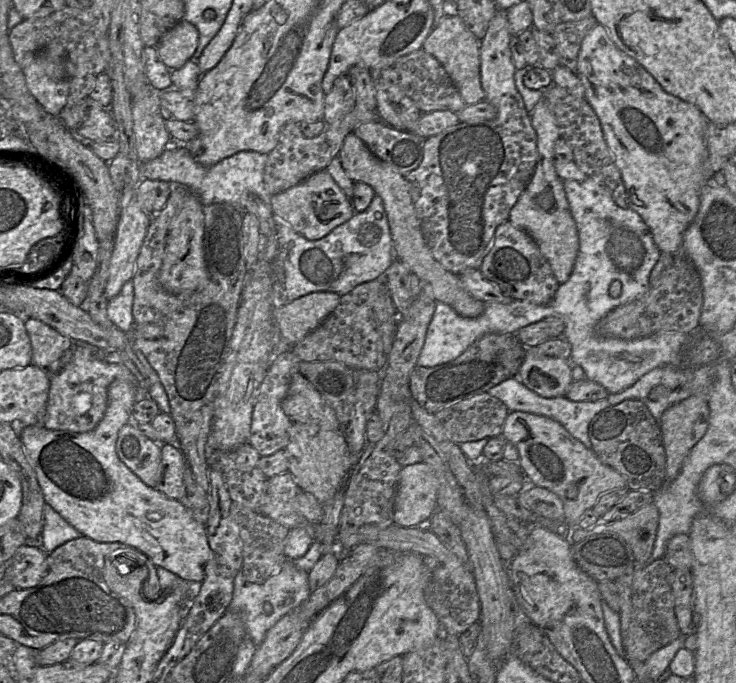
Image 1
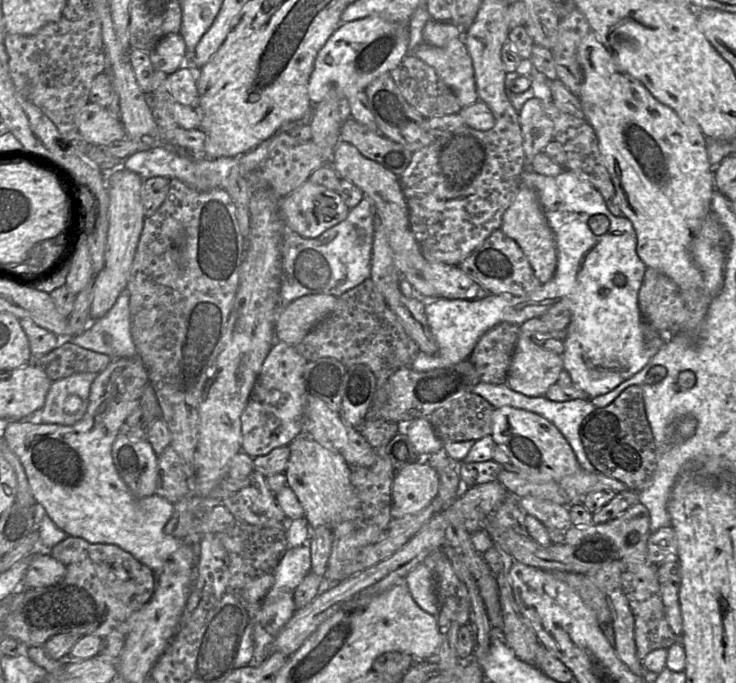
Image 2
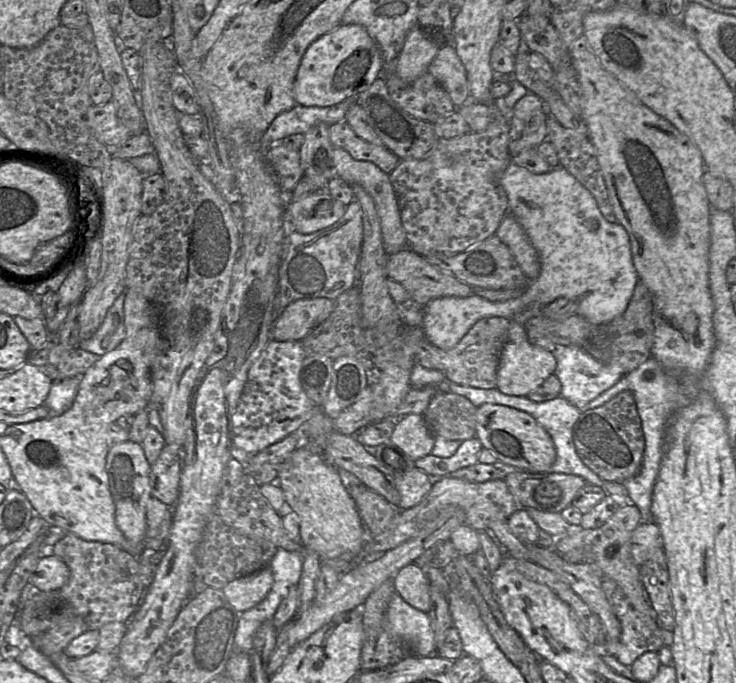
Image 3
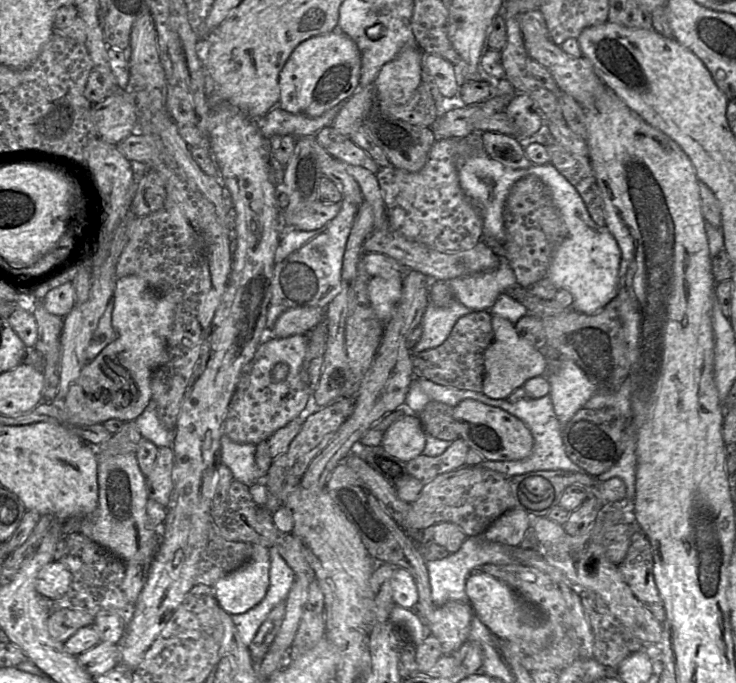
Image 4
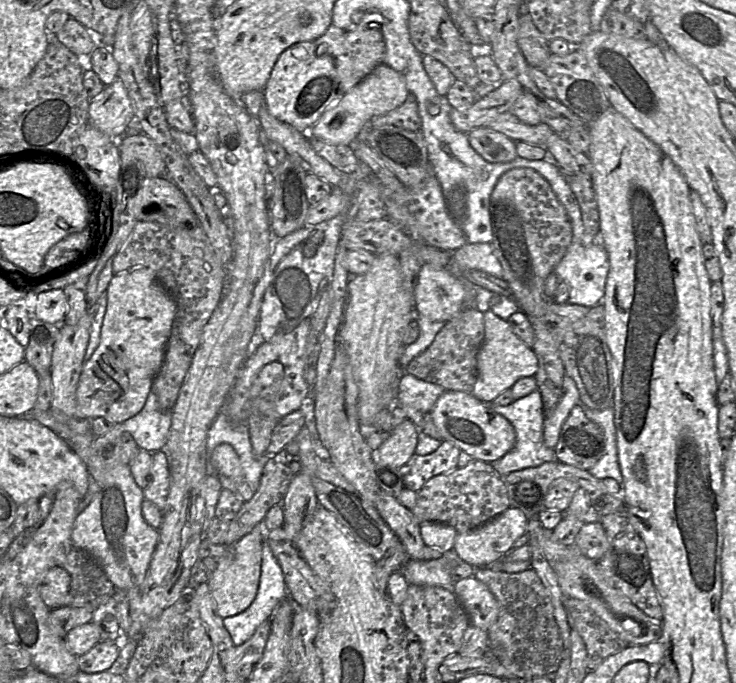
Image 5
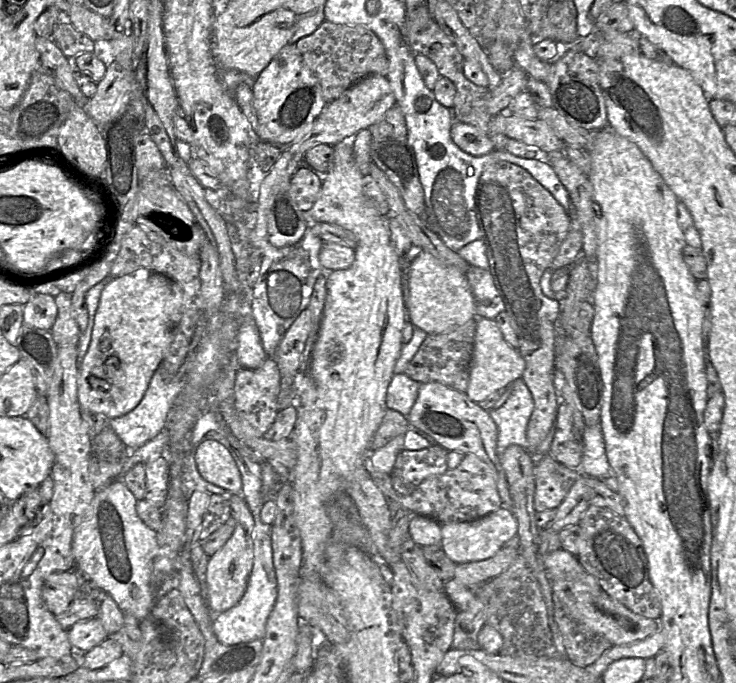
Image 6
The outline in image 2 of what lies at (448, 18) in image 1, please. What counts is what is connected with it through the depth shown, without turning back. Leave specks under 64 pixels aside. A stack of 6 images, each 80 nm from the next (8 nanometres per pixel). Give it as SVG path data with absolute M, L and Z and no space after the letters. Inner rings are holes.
M462 35L452 38L444 46L422 42L412 50L412 53L435 69L462 107L479 100L472 59Z

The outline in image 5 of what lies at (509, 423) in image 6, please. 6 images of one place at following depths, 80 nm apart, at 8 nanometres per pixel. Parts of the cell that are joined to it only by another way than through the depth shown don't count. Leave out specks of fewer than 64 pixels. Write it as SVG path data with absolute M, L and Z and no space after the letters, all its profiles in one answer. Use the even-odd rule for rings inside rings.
M538 390L527 396L516 399L509 405L496 405L492 402L484 403L496 413L508 419L516 432L514 447L502 458L490 463L500 475L505 477L513 471L536 467L546 462L559 461L555 453L555 448L546 446L544 442L544 423L546 414L543 408L541 393Z

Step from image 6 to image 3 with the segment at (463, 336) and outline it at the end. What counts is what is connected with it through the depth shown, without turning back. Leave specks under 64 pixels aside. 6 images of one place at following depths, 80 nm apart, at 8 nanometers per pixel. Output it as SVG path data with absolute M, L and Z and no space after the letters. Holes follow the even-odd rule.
M485 317L478 320L467 334L451 349L443 350L431 344L424 335L419 342L416 363L427 369L441 371L454 384L481 389L494 389L501 352L508 340L511 319Z

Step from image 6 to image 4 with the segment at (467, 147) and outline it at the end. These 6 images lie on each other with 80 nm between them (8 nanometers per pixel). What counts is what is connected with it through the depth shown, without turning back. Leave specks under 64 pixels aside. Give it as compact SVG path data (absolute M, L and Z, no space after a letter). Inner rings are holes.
M482 132L483 148L487 156L513 169L526 168L533 164L524 152L525 143L496 132Z

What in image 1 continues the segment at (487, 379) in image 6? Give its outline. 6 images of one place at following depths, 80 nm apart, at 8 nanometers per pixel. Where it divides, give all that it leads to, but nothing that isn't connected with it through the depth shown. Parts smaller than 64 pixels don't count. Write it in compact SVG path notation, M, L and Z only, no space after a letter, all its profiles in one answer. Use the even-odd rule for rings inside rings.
M527 348L517 377L529 389L545 398L565 396L572 378L570 360L551 357Z

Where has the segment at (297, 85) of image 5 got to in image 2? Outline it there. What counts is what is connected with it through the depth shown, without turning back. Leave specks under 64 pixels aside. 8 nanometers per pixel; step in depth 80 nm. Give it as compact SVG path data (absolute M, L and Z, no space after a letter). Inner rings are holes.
M373 14L347 23L341 23L319 50L308 82L308 95L316 105L329 95L343 95L347 98L350 88L365 89L373 80L396 68L404 57L412 53L410 49L410 21L397 22L382 15Z

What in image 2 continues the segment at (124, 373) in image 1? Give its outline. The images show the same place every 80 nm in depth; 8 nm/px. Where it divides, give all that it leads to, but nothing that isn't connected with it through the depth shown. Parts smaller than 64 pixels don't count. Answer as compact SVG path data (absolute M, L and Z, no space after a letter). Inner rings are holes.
M83 372L55 380L51 383L44 405L35 413L33 421L70 426L82 419L88 405L91 385L98 373Z

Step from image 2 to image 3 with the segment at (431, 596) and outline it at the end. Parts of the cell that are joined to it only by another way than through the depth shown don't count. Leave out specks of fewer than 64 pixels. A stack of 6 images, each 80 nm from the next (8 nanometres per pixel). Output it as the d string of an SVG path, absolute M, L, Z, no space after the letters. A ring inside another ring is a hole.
M416 563L403 567L393 579L395 591L412 607L428 612L431 607L430 585Z

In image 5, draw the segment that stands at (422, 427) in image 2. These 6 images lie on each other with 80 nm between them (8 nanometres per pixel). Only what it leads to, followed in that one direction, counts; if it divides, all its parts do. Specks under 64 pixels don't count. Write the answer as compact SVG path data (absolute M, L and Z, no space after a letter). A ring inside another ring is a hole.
M410 419L404 420L393 429L388 439L372 452L372 460L379 460L397 468L403 466L416 454L419 432L419 428Z

